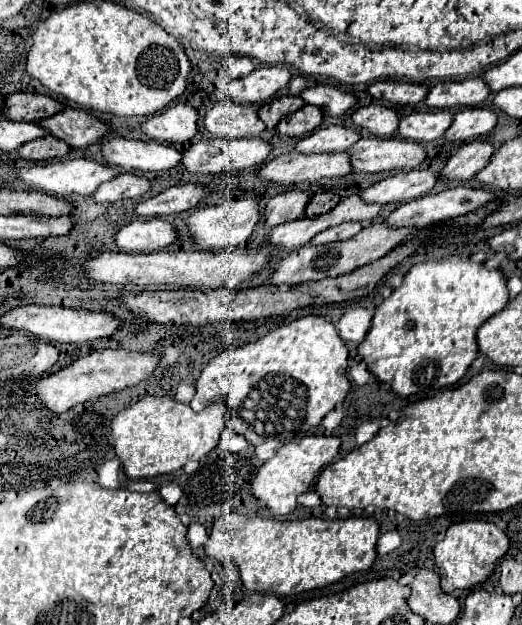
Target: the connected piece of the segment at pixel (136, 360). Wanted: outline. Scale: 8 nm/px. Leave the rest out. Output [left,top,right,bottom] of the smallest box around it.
[27,349,159,413]

